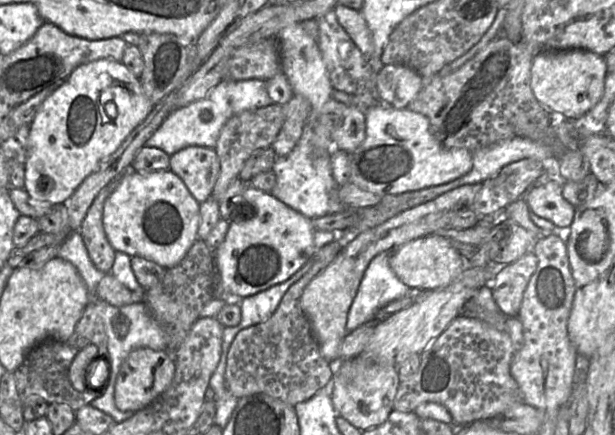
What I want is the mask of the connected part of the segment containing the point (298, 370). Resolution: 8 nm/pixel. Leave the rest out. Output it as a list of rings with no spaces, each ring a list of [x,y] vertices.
[[[309,270],[287,290],[268,320],[244,328],[235,336],[225,370],[226,387],[235,397],[265,393],[295,407],[331,382],[334,368],[321,355],[301,306],[304,288],[321,272]]]

